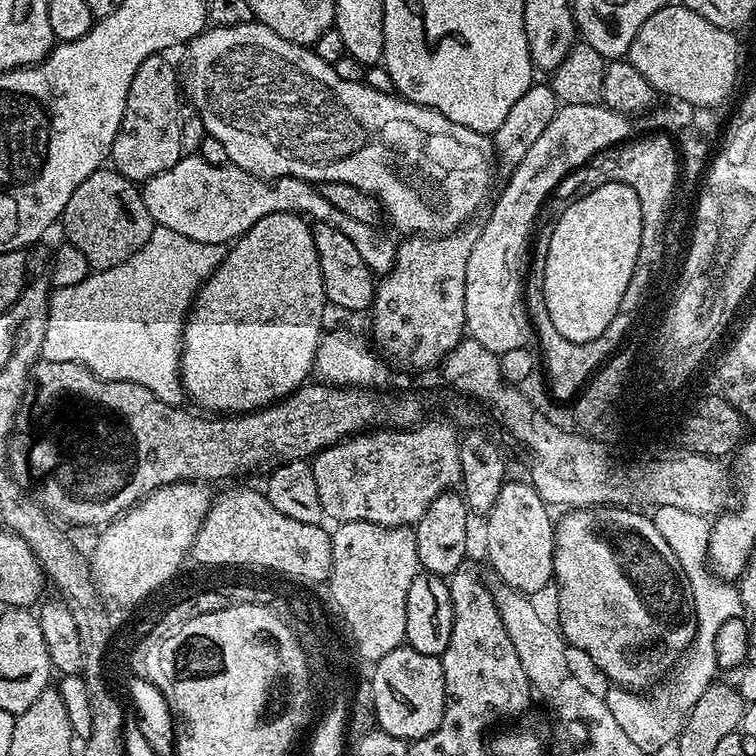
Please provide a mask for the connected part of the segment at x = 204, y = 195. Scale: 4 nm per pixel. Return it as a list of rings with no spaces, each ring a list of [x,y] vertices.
[[[184,154],[170,170],[143,181],[142,191],[153,225],[178,230],[178,234],[186,234],[186,238],[194,238],[194,242],[228,246],[246,235],[250,226],[266,218],[266,214],[297,212],[302,217],[334,226],[334,230],[342,230],[342,234],[354,242],[362,262],[366,262],[373,274],[386,274],[396,259],[393,241],[388,241],[383,227],[349,218],[333,203],[326,202],[326,198],[320,196],[319,187],[310,180],[293,176],[266,180],[237,168],[231,162],[223,166],[210,166],[210,162],[198,154]]]

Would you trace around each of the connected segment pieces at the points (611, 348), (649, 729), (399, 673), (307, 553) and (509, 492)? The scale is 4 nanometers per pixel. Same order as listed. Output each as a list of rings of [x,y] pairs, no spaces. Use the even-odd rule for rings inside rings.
[[[545,226],[541,232],[539,229],[535,233],[524,282],[524,303],[528,306],[528,318],[532,322],[538,344],[540,340],[540,352],[544,355],[544,368],[548,371],[548,384],[558,399],[571,401],[591,379],[593,373],[621,347],[621,343],[616,341],[616,336],[623,340],[624,338],[620,335],[620,328],[611,328],[611,326],[606,326],[603,334],[590,342],[570,342],[570,338],[562,338],[562,334],[558,334],[554,322],[550,322],[550,314],[546,310],[544,301],[544,271],[551,233],[552,229],[548,226]]]
[[[662,506],[655,509],[652,521],[654,526],[658,526],[658,534],[666,538],[666,546],[674,550],[674,558],[682,562],[682,570],[686,574],[689,585],[696,589],[692,593],[692,604],[696,608],[696,637],[692,639],[691,648],[684,653],[671,673],[667,681],[668,692],[660,695],[657,700],[648,696],[650,694],[641,694],[636,690],[619,686],[609,687],[607,701],[610,714],[614,714],[618,726],[622,726],[625,734],[645,750],[664,748],[668,743],[669,747],[679,737],[685,715],[692,711],[698,698],[702,698],[705,690],[717,679],[716,635],[718,630],[727,620],[733,619],[742,608],[735,591],[712,592],[716,588],[717,581],[708,563],[708,543],[712,529],[709,517],[692,514],[690,510],[682,510],[682,506]]]
[[[409,646],[390,650],[382,659],[375,661],[376,673],[372,676],[372,708],[376,711],[378,728],[394,738],[407,742],[426,738],[444,717],[444,666],[439,656],[420,654]]]
[[[240,488],[237,492],[228,492],[217,499],[209,508],[202,526],[192,543],[192,549],[200,560],[205,561],[256,561],[260,564],[272,565],[281,574],[292,575],[294,580],[309,580],[325,583],[332,569],[332,538],[329,529],[320,524],[298,522],[294,518],[286,518],[279,510],[270,506],[267,495],[263,491],[255,492],[252,488]]]
[[[509,479],[502,486],[494,506],[486,514],[488,525],[484,528],[484,548],[492,563],[495,575],[509,584],[516,592],[533,594],[553,583],[552,552],[553,541],[549,540],[546,506],[540,503],[531,483]]]

